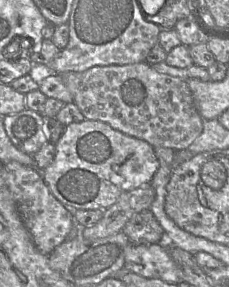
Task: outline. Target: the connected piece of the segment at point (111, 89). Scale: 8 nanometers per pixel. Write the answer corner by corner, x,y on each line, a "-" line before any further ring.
147,62
95,66
84,72
57,73
85,119
102,121
153,147
187,149
202,133
200,116
187,80
157,72

